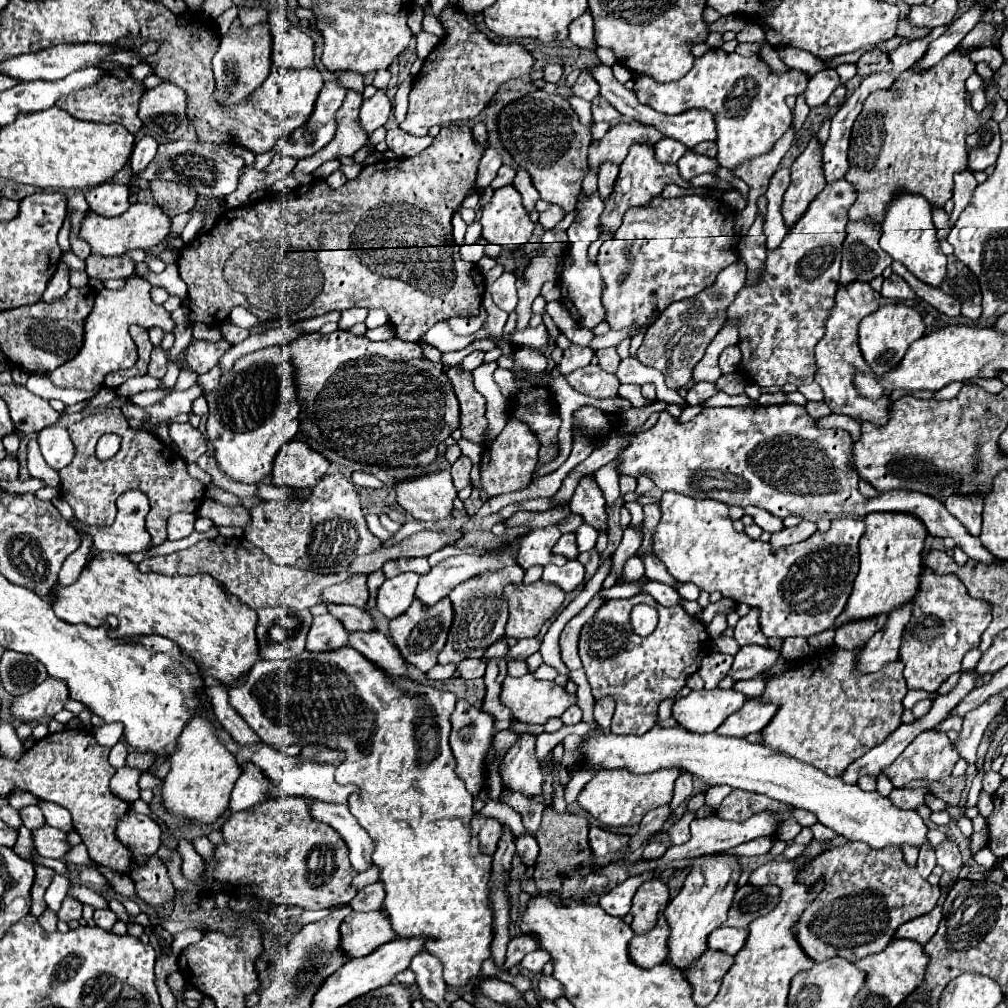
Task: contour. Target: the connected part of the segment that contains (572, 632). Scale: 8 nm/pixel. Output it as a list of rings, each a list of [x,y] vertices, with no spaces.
[[[597,593],[589,603],[587,607],[575,615],[567,625],[565,629],[561,631],[561,637],[559,637],[559,647],[561,650],[561,657],[567,668],[571,671],[580,669],[582,662],[578,654],[578,639],[581,631],[581,627],[595,615],[595,611],[603,605],[603,595]]]

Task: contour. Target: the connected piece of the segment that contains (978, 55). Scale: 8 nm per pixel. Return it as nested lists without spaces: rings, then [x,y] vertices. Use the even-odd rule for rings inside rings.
[[[977,47],[975,51],[971,51],[971,61],[979,63],[979,61],[987,61],[991,65],[993,71],[997,71],[1003,65],[1003,55],[997,47]]]

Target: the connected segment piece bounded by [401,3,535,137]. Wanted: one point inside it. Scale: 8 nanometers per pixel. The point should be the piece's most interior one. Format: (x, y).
(459, 77)

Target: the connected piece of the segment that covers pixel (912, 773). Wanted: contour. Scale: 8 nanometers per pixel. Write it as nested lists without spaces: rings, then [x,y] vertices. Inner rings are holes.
[[[925,731],[889,767],[885,767],[881,773],[885,777],[889,777],[889,781],[895,787],[903,787],[903,785],[907,785],[911,781],[917,781],[917,779],[941,781],[941,779],[951,775],[953,765],[957,761],[959,761],[959,753],[957,753],[957,749],[953,749],[953,743],[949,741],[947,733],[943,733],[943,731]]]

